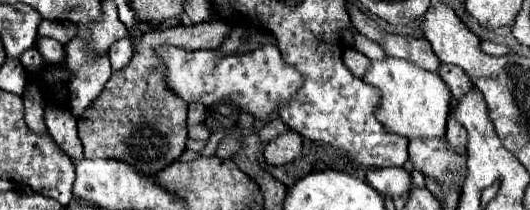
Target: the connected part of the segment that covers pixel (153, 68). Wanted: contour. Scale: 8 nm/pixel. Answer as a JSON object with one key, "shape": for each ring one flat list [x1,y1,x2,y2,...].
{"shape":[[208,21,208,23,198,23,192,27,170,27,170,29,152,29,146,31,134,51,132,61,128,67,114,71,110,81,104,85,104,91,90,103,90,107,78,117,78,137,84,145,84,157,86,159,116,159,124,161,132,167,136,167,142,175,156,175,160,173,166,165,174,163,180,159,180,155,186,149,186,113,188,113,188,103,170,91,166,85,166,65,158,57,156,49,162,45,172,45,172,47,182,47,188,51,196,49,218,49,220,43,226,39,230,33,230,27,222,21]]}

